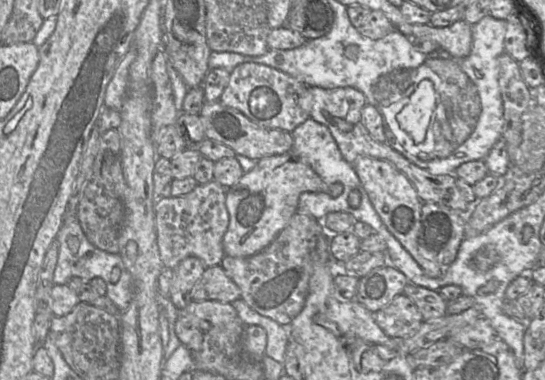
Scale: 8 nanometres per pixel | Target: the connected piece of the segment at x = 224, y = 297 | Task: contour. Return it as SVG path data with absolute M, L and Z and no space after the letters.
M221 265L206 267L192 292L192 300L197 302L215 300L232 303L239 298L241 298L240 289L225 274Z

